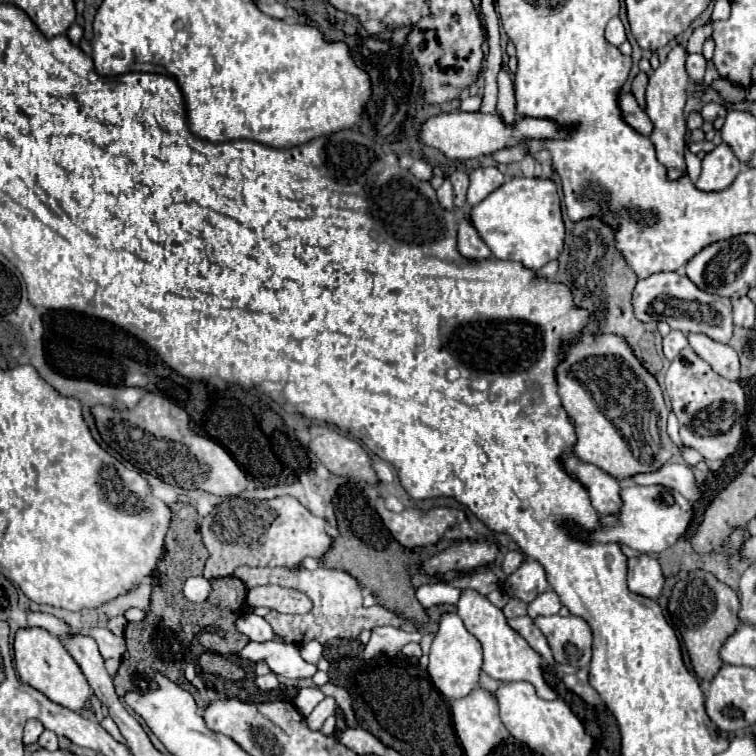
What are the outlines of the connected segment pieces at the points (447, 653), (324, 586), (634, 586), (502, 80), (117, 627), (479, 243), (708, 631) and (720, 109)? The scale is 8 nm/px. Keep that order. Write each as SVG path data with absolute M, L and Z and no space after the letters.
M457 613L443 615L439 623L439 631L433 639L431 653L429 653L429 677L433 685L447 697L447 699L463 699L467 697L479 683L479 673L483 665L483 651L479 641L465 629L461 617Z
M241 567L235 571L235 577L239 577L247 587L249 587L249 583L275 583L275 585L283 585L283 587L293 587L311 599L313 609L305 615L283 615L283 613L275 613L275 611L265 615L265 621L273 627L275 635L279 635L283 641L293 641L297 647L301 647L309 641L319 641L323 645L335 637L359 639L359 633L365 629L375 629L381 625L401 627L405 623L401 617L397 617L395 613L387 611L385 607L381 607L377 603L373 607L365 607L361 585L357 583L355 577L351 577L345 571L337 571L337 569L329 569L329 567L321 567L315 571Z
M639 555L629 559L629 589L649 599L659 599L665 587L665 575L657 559Z
M505 69L499 71L499 75L497 75L497 83L499 83L497 113L501 113L501 117L505 117L505 121L513 121L513 117L517 117L517 113L515 113L513 81L511 81L511 77L509 77L509 73L507 73Z
M119 615L119 617L113 617L109 623L107 623L107 629L111 631L111 633L115 633L115 635L123 635L125 633L125 629L127 629L127 619L125 619L125 615Z
M461 215L459 219L459 237L457 237L457 247L459 253L469 257L469 259L487 259L491 257L491 249L485 245L477 229L473 227L469 215Z
M691 571L685 579L679 579L677 585L671 591L669 597L669 617L673 625L683 633L683 641L687 645L687 651L691 655L691 663L695 667L695 673L703 681L711 681L717 671L723 667L723 661L719 657L721 645L737 631L739 623L739 597L737 593L717 581L707 571Z
M707 103L701 109L701 115L705 121L713 121L715 117L725 117L727 115L727 105L725 103Z

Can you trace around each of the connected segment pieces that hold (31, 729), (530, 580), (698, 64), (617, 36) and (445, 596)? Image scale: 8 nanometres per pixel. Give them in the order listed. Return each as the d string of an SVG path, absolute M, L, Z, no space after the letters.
M29 721L25 725L25 733L23 733L23 743L25 745L31 745L31 743L37 743L39 735L43 733L43 725L39 721Z
M527 559L523 565L507 577L507 591L511 597L523 599L523 601L533 601L537 595L545 593L549 589L547 583L547 573L539 561Z
M691 53L687 55L687 73L691 77L691 81L703 81L703 75L705 75L705 57L701 53Z
M613 17L609 23L607 23L607 29L605 29L605 39L619 47L623 41L625 41L625 29L623 29L623 23L619 17Z
M431 583L431 585L421 585L417 589L417 599L423 607L433 607L433 605L455 605L461 597L461 591L451 587L449 583Z

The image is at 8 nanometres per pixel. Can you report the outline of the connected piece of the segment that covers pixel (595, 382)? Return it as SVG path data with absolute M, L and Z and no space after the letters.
M585 333L579 345L575 345L565 357L565 361L559 363L557 383L559 383L559 397L577 433L577 445L573 447L573 453L581 461L597 465L611 477L623 481L639 473L657 471L673 455L677 455L677 447L665 433L669 409L665 405L659 383L647 371L647 367L635 357L633 347L625 337L615 333L599 333L599 335Z

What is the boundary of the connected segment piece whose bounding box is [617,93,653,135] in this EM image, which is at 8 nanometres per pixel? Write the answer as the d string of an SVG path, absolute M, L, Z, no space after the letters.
M619 93L617 103L619 103L619 109L621 109L623 121L627 125L631 125L637 133L649 135L653 131L653 123L649 121L647 113L637 105L637 101L635 101L635 97L631 93Z

